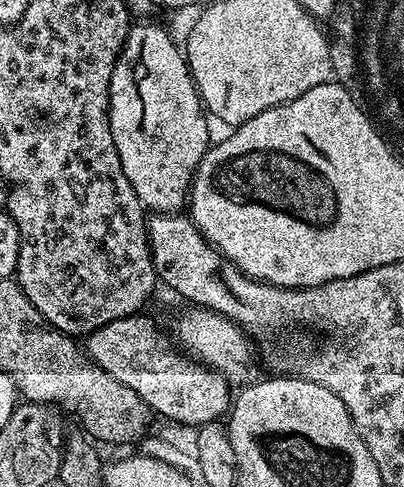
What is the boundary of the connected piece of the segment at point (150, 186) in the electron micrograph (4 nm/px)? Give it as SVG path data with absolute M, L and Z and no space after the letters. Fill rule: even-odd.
M136 22L128 29L124 49L120 51L114 74L110 78L108 121L114 146L118 146L122 170L130 186L134 186L134 194L138 194L140 203L153 213L176 214L185 207L192 187L192 175L208 153L210 120L200 102L200 95L196 93L196 83L188 70L188 62L181 45L179 48L172 41L171 34L162 25L148 23L152 22Z

